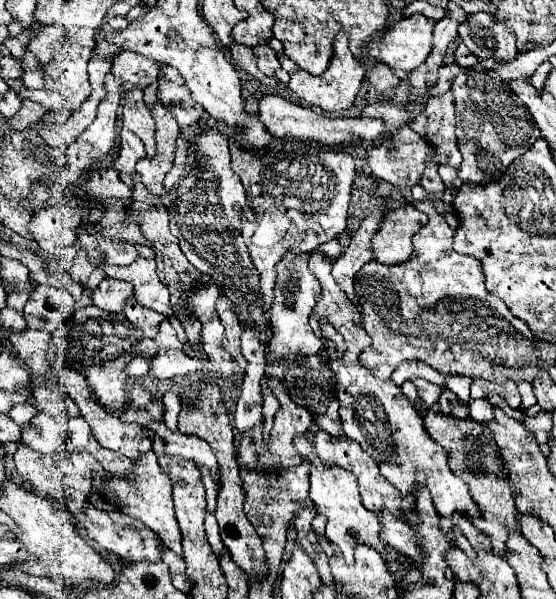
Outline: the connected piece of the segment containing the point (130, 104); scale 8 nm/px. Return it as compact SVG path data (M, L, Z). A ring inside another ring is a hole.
M139 91L125 93L123 127L131 129L143 141L147 157L155 157L155 119L151 117L151 109L139 97Z

